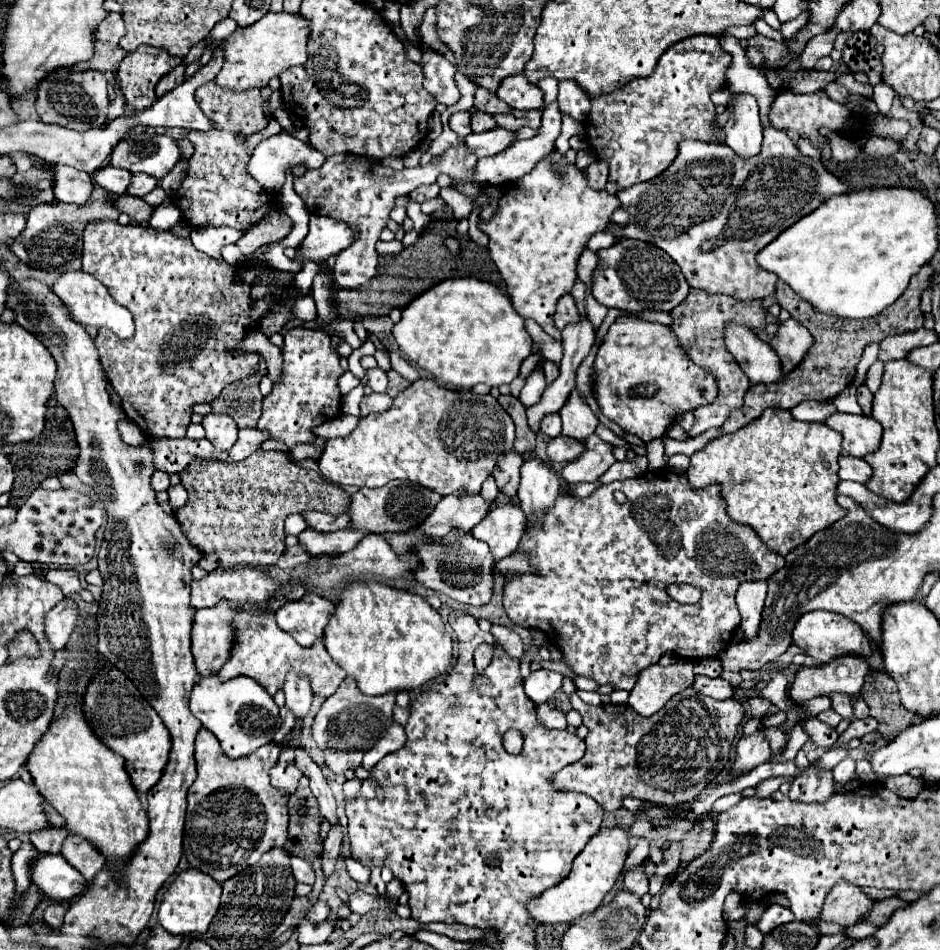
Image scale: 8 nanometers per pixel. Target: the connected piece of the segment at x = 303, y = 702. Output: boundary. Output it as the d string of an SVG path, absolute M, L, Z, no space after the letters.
M289 672L283 692L287 696L287 706L295 712L297 718L303 718L309 712L309 706L313 700L311 682L307 680L307 676L297 674L297 672Z

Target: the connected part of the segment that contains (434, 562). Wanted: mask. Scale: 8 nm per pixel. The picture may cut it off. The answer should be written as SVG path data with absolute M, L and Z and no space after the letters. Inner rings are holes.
M419 528L405 532L405 534L397 534L397 532L387 534L385 532L385 536L387 536L387 540L391 540L391 548L395 548L395 552L399 552L399 554L415 552L417 560L421 560L421 568L419 568L419 572L413 572L413 576L425 588L431 588L431 590L445 594L463 604L471 604L471 606L489 604L489 600L493 596L495 560L491 556L487 544L483 544L481 540L475 540L469 532L451 530L447 534L447 538L443 538L443 540L431 540Z

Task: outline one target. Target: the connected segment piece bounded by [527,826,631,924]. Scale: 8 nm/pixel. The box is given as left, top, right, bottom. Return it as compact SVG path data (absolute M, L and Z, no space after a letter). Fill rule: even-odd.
M619 826L597 832L587 842L585 850L573 860L569 876L557 886L545 890L539 898L527 902L527 910L531 912L531 916L541 924L559 924L559 922L573 922L583 914L595 912L603 904L605 894L613 890L615 882L623 874L625 858L629 854L629 838L631 834Z

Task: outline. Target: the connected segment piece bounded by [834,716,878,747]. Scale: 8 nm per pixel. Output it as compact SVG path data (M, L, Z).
M869 716L865 719L853 720L848 728L839 736L835 747L846 747L852 739L861 739L867 733L873 732L878 726L877 720Z

